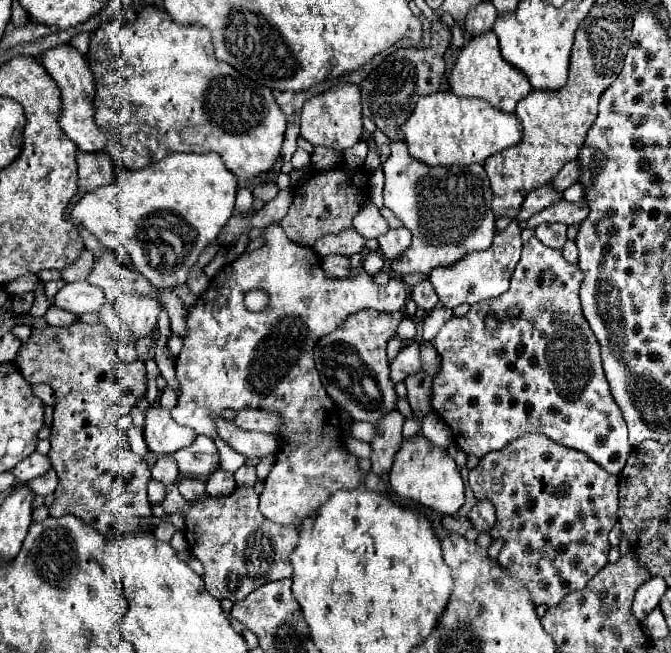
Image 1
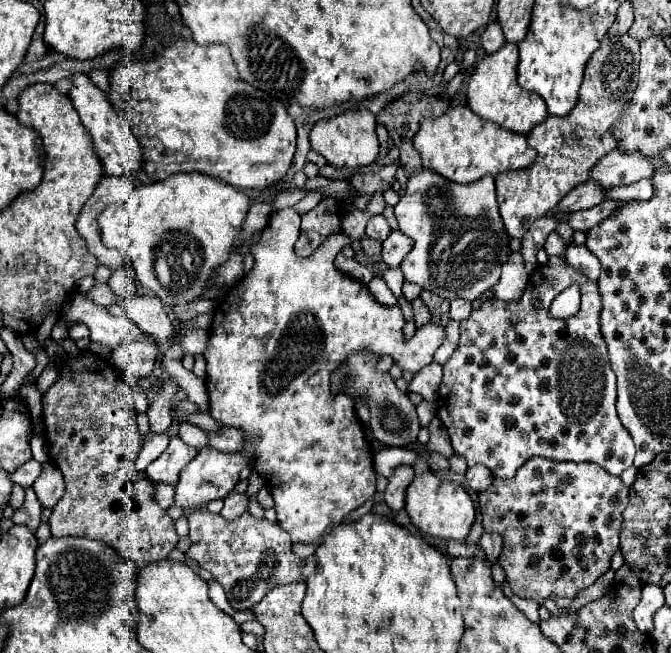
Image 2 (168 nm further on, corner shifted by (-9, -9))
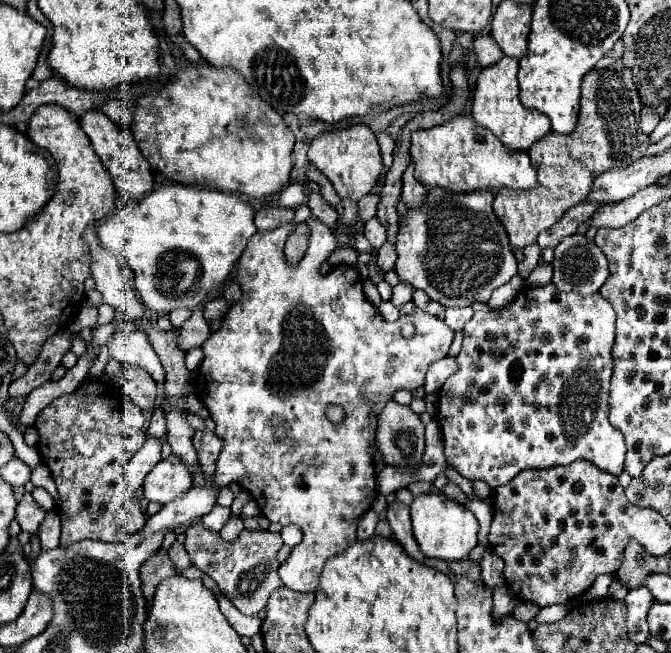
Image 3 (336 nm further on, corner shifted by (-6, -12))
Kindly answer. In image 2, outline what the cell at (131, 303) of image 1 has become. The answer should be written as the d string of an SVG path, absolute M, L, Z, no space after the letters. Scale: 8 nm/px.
M136 341L122 345L118 351L114 351L112 363L118 365L122 373L144 379L152 375L156 359L158 359L158 345L154 345L152 341Z

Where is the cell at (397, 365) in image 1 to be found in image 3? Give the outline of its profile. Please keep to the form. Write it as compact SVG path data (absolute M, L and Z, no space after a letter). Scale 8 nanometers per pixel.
M441 358L437 362L433 362L427 370L425 376L425 394L437 394L439 388L443 386L443 382L457 370L457 362L455 358Z

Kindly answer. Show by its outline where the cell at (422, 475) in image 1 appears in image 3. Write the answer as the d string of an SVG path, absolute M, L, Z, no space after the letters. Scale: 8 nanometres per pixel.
M419 494L411 504L411 522L413 536L421 546L421 552L429 558L445 558L445 560L461 560L477 544L477 518L473 512L465 510L459 502L447 498L445 494Z

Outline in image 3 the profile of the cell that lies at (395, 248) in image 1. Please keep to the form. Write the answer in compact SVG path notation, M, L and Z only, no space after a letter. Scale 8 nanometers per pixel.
M385 242L385 244L379 248L379 252L377 252L377 266L379 266L383 272L387 272L387 270L393 270L395 262L397 262L395 244Z

